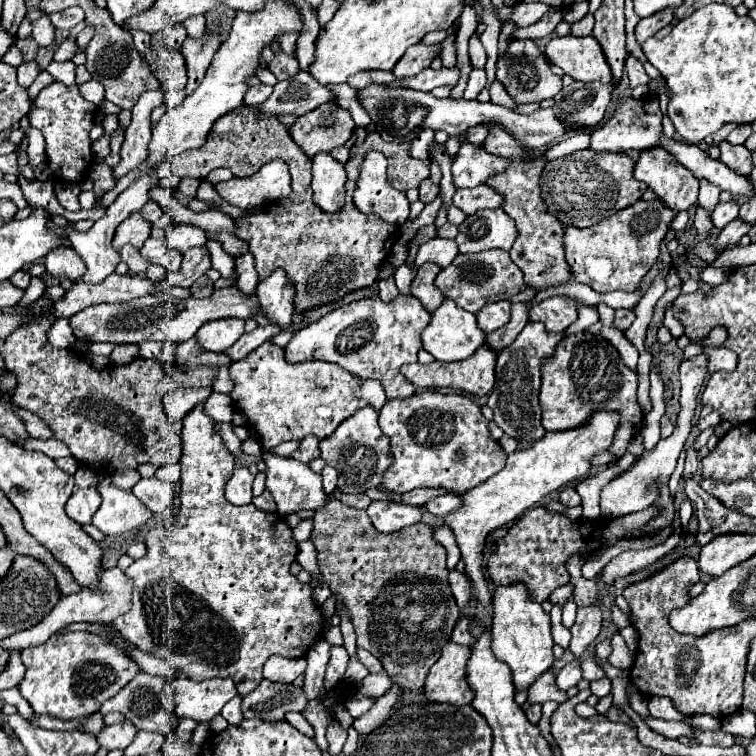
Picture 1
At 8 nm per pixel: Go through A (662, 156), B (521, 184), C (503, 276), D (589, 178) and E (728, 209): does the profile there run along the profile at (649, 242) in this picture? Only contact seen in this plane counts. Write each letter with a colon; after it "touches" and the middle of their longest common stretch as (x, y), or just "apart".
A: touches (666, 206)
B: touches (565, 254)
C: apart
D: touches (605, 218)
E: apart

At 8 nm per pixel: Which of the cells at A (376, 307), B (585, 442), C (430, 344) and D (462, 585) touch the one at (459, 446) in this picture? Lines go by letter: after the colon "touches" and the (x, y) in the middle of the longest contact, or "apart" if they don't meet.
A: touches (404, 397)
B: touches (487, 478)
C: apart
D: apart

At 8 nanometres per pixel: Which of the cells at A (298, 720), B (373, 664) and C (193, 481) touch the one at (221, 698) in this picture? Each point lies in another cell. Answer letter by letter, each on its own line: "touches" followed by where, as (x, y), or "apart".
A: apart
B: apart
C: touches (213, 678)

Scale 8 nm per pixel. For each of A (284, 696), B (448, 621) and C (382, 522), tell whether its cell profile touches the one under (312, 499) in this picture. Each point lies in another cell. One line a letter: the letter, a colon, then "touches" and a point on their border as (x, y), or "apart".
A: apart
B: touches (322, 505)
C: apart

